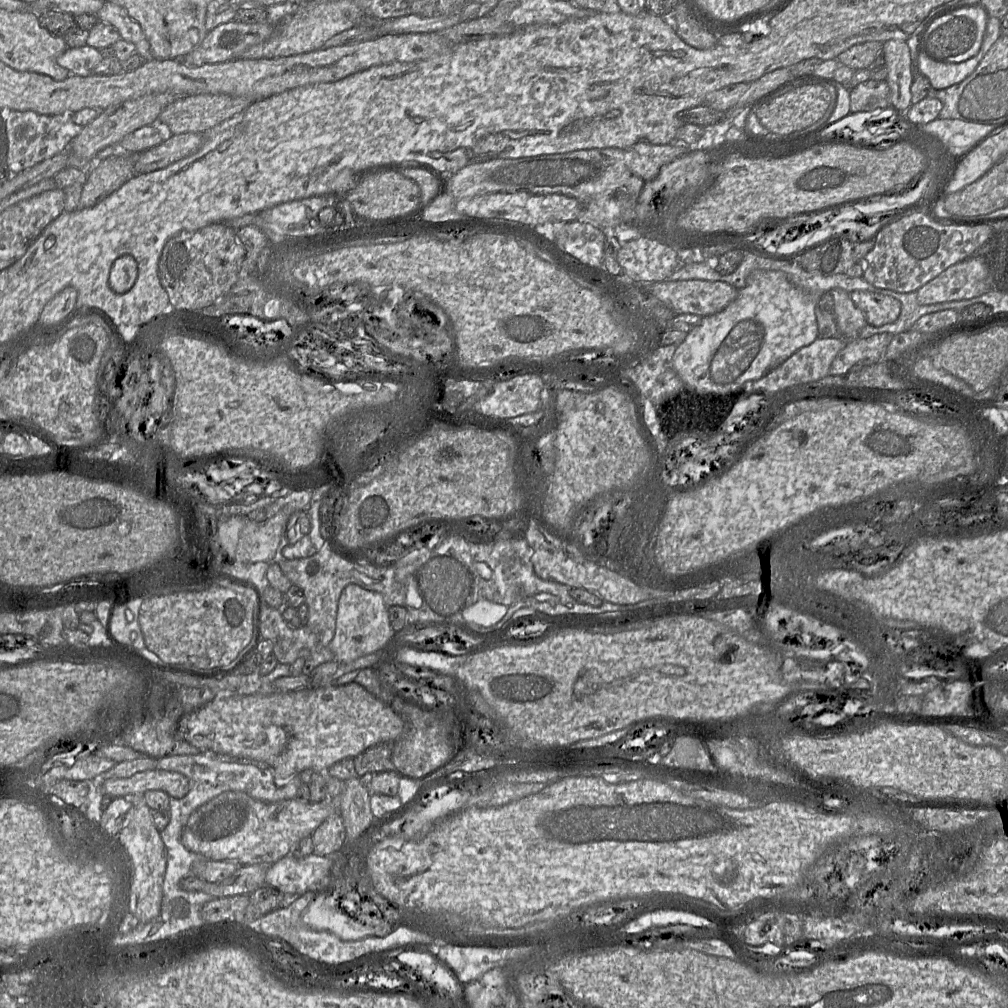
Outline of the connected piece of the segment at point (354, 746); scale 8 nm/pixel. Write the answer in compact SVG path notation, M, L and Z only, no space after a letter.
M355 682L269 695L216 692L211 702L179 720L179 733L185 741L200 751L213 751L223 756L265 763L273 768L277 786L284 786L304 770L328 771L333 764L345 758L355 758L372 746L393 743L400 737L403 728L403 720L390 706Z

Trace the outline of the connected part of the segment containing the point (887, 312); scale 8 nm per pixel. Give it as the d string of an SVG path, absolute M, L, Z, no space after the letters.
M861 290L850 292L850 296L870 325L893 323L901 313L900 301L891 296Z

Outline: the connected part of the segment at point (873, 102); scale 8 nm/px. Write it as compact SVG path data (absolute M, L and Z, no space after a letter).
M869 79L850 90L850 113L872 112L890 107L890 88L886 80Z

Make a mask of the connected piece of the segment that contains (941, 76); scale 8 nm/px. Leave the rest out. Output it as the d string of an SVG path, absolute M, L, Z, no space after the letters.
M921 51L917 63L919 72L929 79L932 87L936 90L943 90L960 83L969 76L984 55L985 53L980 53L961 63L944 63L931 59Z

